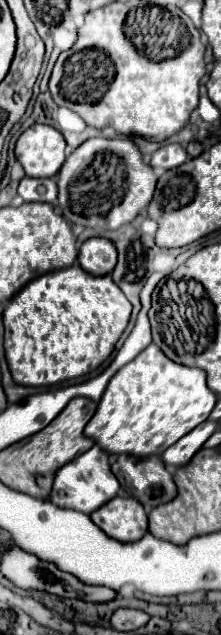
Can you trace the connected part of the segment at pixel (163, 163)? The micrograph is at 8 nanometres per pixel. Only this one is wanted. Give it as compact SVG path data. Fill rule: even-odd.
M164 145L164 147L160 147L154 155L152 155L152 161L150 161L150 165L158 171L158 173L162 173L162 171L170 171L170 169L176 169L176 167L180 167L182 163L186 163L188 161L188 153L186 153L186 149L182 147L182 145Z

